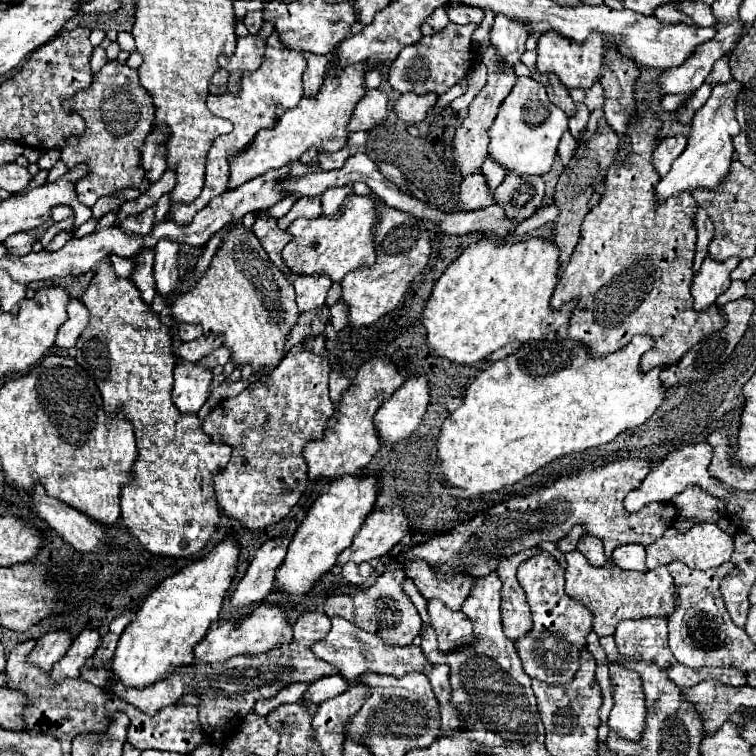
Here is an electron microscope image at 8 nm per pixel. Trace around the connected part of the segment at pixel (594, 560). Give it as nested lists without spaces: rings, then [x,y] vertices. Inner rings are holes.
[[[583,535],[583,537],[579,539],[579,543],[577,543],[577,551],[581,551],[581,553],[589,559],[589,563],[591,563],[593,567],[603,567],[603,565],[607,563],[607,559],[605,559],[605,555],[603,555],[603,543],[601,543],[601,539],[597,539],[597,537]]]

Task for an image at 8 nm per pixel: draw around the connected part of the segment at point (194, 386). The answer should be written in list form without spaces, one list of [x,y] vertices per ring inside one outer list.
[[[177,361],[175,367],[175,385],[173,385],[173,403],[181,413],[197,413],[203,403],[209,399],[209,387],[213,373],[201,363]]]

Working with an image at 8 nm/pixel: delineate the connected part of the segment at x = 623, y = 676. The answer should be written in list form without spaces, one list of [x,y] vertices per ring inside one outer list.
[[[609,661],[611,683],[615,705],[609,715],[609,727],[617,735],[637,741],[645,727],[645,703],[643,703],[643,687],[641,679],[635,671],[625,669],[617,661]]]

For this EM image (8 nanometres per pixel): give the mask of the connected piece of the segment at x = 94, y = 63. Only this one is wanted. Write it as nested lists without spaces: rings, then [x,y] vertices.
[[[95,47],[93,49],[93,55],[91,55],[91,69],[93,69],[93,73],[97,73],[105,63],[107,63],[105,49],[103,47]]]

